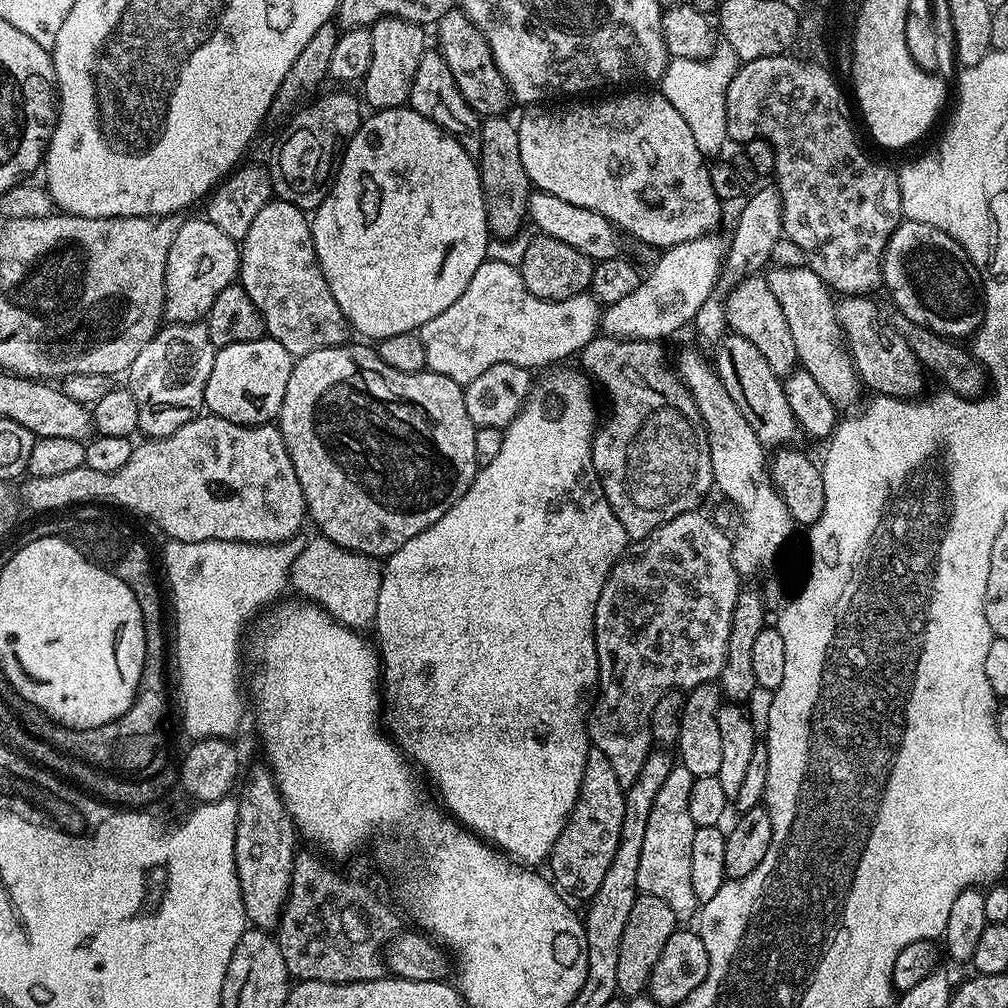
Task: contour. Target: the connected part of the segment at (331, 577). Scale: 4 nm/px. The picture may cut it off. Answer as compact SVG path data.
M317 535L314 540L314 548L316 544L316 596L314 596L315 603L319 604L324 611L329 612L330 615L339 622L345 624L347 628L353 630L364 630L364 627L371 625L376 619L376 611L378 610L378 590L380 589L380 577L382 575L382 564L375 556L363 556L360 552L351 552L342 546L338 546L334 542L330 542L326 537Z

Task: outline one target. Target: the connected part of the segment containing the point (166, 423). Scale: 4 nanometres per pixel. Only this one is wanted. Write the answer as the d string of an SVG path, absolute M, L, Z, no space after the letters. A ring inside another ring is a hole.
M202 322L163 325L126 373L126 386L138 402L138 430L156 439L168 437L203 411L205 388L214 366L216 349L209 340L209 330Z

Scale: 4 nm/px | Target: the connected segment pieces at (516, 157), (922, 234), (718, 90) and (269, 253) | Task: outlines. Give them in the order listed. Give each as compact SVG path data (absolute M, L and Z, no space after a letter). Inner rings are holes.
M507 115L489 116L480 126L480 155L478 167L480 169L480 181L484 191L484 205L488 215L488 231L493 237L509 237L513 233L519 233L526 224L528 215L528 194L530 181L526 174L526 166L522 166L522 153L518 150L518 130L513 121L508 121Z
M913 220L901 222L886 242L880 275L883 291L888 291L894 308L926 330L949 338L968 338L984 321L981 272L950 234L934 226Z
M719 43L711 56L696 59L678 59L673 57L660 81L661 95L674 106L678 114L686 119L690 132L694 136L695 145L705 156L718 156L722 148L728 144L726 130L726 90L736 73L738 61L730 46Z
M273 198L254 214L254 222L243 229L242 236L238 283L258 306L267 335L282 342L294 358L310 354L310 350L349 343L350 325L326 286L305 209Z

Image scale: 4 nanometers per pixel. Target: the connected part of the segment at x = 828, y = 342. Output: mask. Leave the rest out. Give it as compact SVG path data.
M776 266L767 273L766 279L774 298L778 298L778 306L782 306L782 314L786 314L799 367L808 372L810 378L818 382L818 386L822 386L826 398L834 402L836 409L848 410L844 408L850 407L859 398L862 385L860 375L856 373L856 367L848 353L848 346L844 343L844 331L840 329L836 317L837 301L828 285L807 266Z

